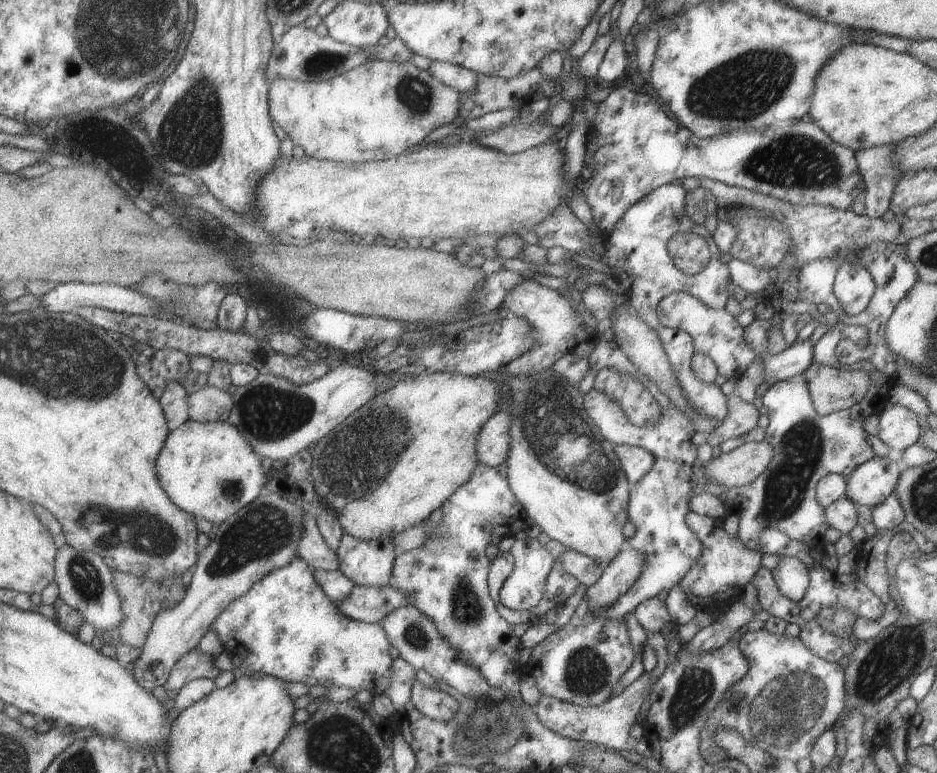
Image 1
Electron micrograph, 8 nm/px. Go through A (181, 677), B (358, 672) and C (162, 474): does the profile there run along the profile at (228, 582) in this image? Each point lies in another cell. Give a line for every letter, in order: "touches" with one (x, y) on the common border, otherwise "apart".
A: touches (174, 663)
B: touches (249, 586)
C: touches (237, 509)

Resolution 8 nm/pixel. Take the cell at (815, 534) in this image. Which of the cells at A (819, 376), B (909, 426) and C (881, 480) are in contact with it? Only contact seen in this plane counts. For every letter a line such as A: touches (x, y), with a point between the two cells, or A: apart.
A: touches (836, 369)
B: touches (883, 406)
C: touches (859, 464)

